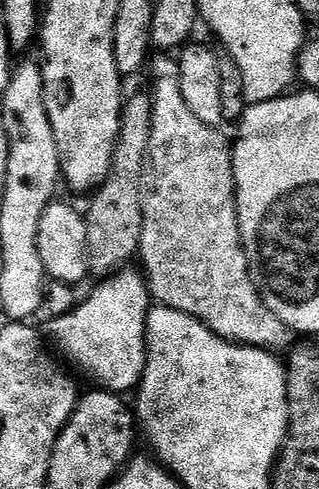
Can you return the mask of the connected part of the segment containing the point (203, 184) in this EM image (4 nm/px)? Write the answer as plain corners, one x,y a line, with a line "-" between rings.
155,56
150,59
149,71
155,83
149,87
151,103
153,104
153,120
151,121
151,139
147,149
147,167
143,173
143,231
141,232
141,244
139,245
138,257
143,258
142,269
145,271
147,288
151,291
151,297
158,305
168,306
177,312
185,312
197,320
201,320
217,338
224,338
226,342
238,342
241,346
256,346
258,350
269,350
272,352
290,351
293,346
292,331
287,325
265,305
259,297
259,290
255,287
255,281
251,278
251,269
247,263
247,253
243,250
243,237
239,231
239,213
235,203
235,173
233,172
233,146
222,133
222,129
201,124
189,104
185,104
185,96
181,96
181,68
178,61
171,56

